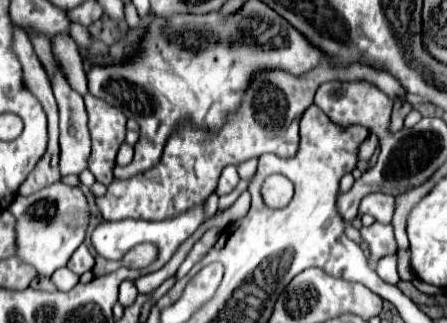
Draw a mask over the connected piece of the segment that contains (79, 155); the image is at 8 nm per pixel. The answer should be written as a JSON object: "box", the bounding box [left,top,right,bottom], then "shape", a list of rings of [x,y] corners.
{"box":[52,69,90,175],"shape":[[[60,69],[54,75],[52,89],[60,109],[60,171],[62,175],[80,175],[88,167],[90,157],[86,107],[82,95],[78,95],[66,83],[66,77]]]}

